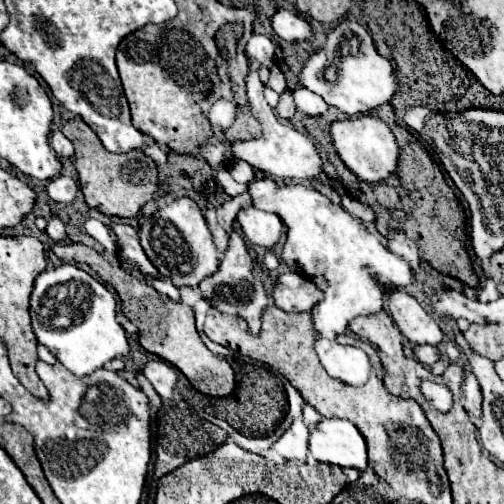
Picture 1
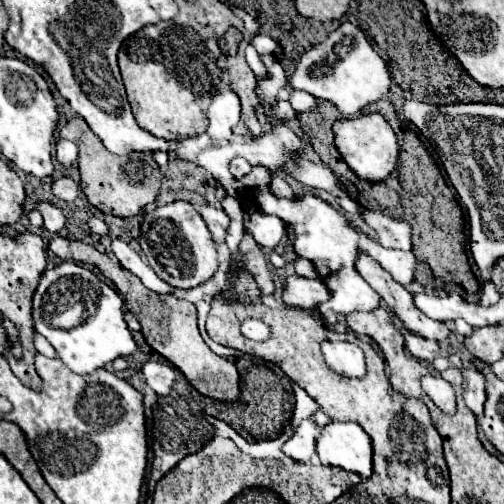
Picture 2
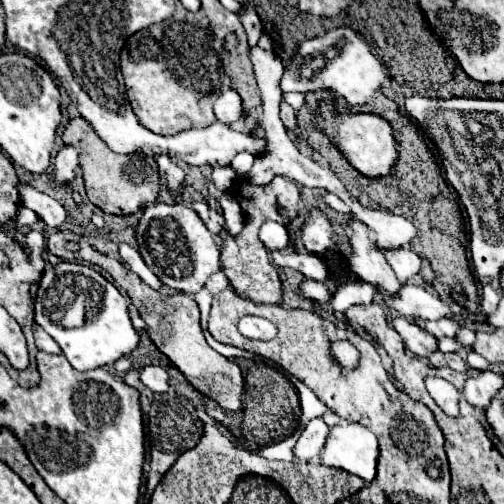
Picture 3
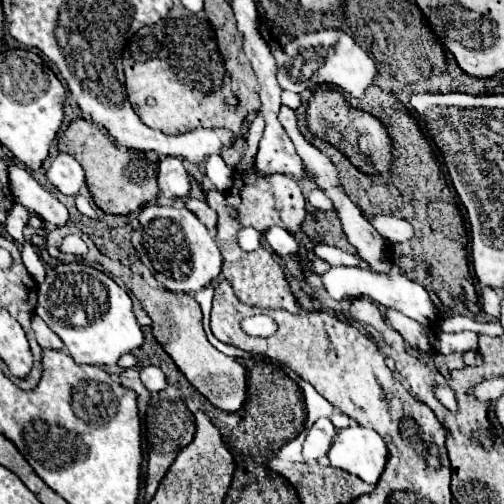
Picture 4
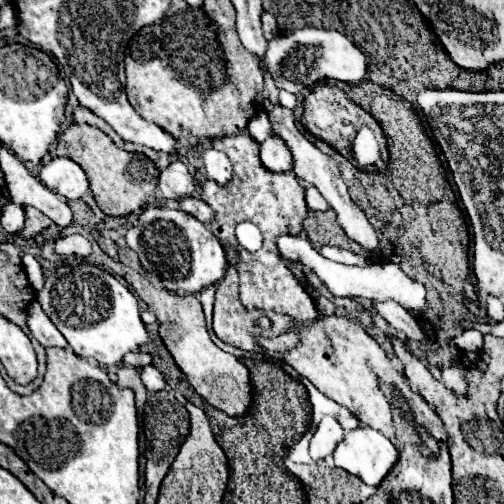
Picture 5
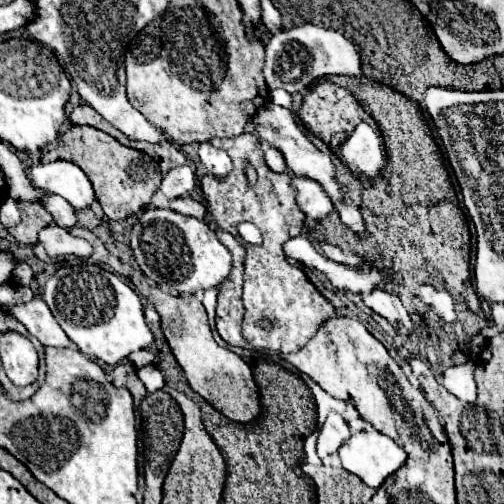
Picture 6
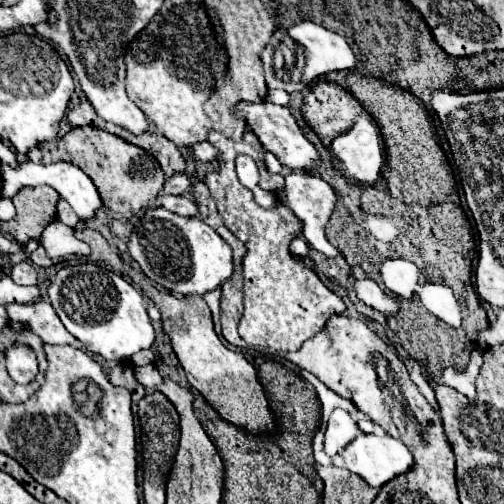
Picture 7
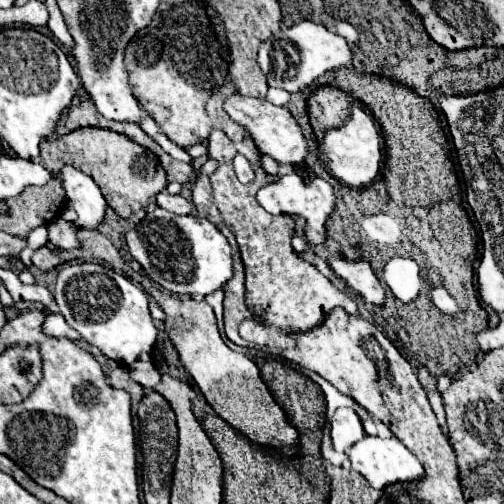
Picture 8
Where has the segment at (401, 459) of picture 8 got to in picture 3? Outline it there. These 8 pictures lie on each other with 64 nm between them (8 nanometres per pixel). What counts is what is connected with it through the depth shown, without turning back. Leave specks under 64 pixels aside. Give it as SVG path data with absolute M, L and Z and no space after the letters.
M340 422L332 426L320 454L326 466L356 474L364 482L372 482L376 476L378 440L362 424Z

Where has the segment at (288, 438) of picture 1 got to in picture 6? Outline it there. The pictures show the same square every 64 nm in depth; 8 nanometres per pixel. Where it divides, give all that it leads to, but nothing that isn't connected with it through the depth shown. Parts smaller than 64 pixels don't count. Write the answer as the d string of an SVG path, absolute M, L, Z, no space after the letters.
M332 412L324 426L320 428L320 436L316 440L316 454L320 458L326 458L326 456L332 456L338 452L340 444L344 444L344 440L350 438L350 428L348 424L340 418L340 414Z

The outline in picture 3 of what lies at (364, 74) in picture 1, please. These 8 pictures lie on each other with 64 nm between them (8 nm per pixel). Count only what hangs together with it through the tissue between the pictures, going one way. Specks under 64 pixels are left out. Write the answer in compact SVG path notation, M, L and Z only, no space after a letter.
M342 26L320 38L304 40L290 60L290 68L284 70L280 88L282 92L334 92L336 98L346 100L348 106L360 106L380 92L384 82L386 74L382 62L350 26Z

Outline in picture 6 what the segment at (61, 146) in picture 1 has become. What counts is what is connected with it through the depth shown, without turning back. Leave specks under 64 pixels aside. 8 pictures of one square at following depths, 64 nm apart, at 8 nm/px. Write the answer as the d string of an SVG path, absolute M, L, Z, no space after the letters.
M54 160L48 164L28 168L26 174L32 178L32 182L38 188L60 194L76 210L82 210L82 208L90 206L90 202L96 200L88 176L74 162Z

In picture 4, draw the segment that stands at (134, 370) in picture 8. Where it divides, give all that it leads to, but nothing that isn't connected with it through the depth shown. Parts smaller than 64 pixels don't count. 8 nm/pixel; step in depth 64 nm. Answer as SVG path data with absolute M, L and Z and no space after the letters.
M146 366L140 370L140 380L150 392L160 392L166 388L166 376L158 366Z

